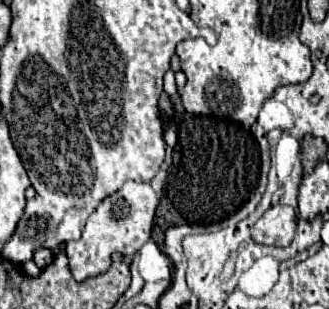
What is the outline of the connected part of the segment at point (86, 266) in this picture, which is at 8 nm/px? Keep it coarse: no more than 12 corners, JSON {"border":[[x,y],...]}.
{"border":[[128,181],[66,245],[76,281],[150,239],[160,199]]}

